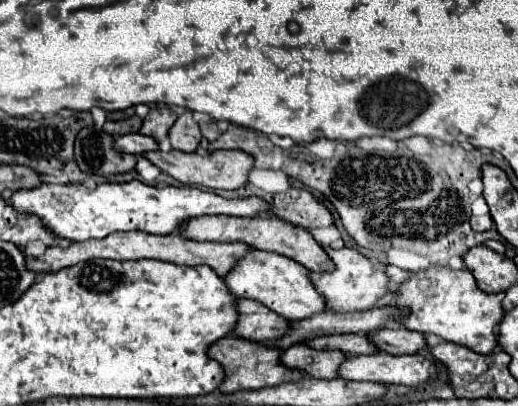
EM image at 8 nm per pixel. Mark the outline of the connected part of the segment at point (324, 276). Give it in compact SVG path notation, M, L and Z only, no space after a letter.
M321 245L325 249L325 253L331 257L331 261L335 263L335 269L331 273L311 273L309 279L311 283L317 287L317 293L325 299L327 309L337 311L337 313L349 313L349 311L367 311L373 307L373 303L377 299L381 299L383 295L387 295L387 277L383 271L375 271L371 261L367 257L363 257L359 251L355 249L339 249L333 251L327 245Z

